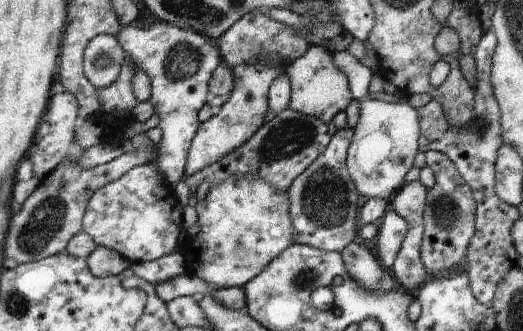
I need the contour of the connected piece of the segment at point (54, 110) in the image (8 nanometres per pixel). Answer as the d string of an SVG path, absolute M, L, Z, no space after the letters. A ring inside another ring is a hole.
M67 92L51 98L46 108L45 118L49 124L49 134L35 144L28 154L33 163L33 174L41 180L59 164L66 160L74 143L74 131L78 122L76 98Z

